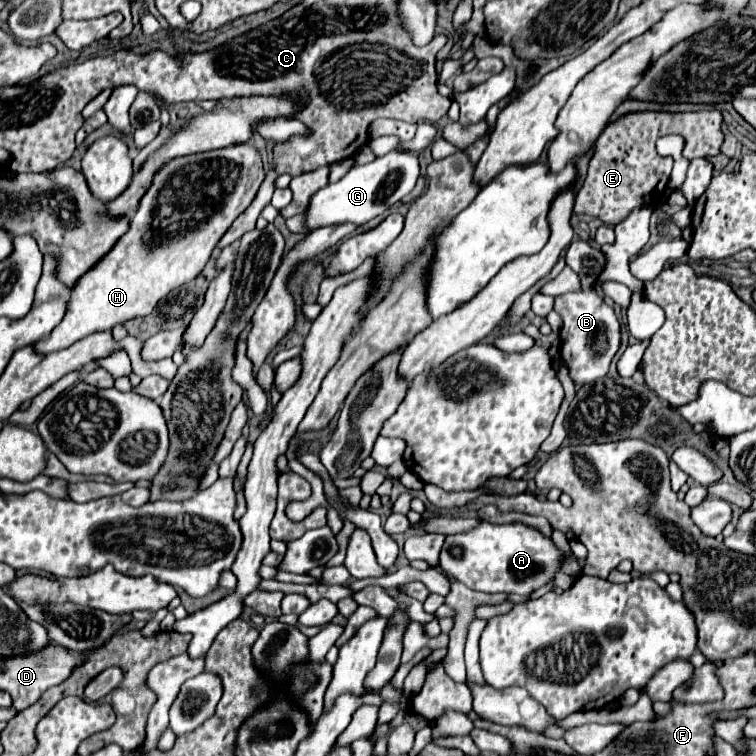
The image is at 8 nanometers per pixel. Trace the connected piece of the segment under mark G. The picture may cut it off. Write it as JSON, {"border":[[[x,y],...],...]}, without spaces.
{"border":[[[391,152],[381,158],[375,158],[369,164],[353,166],[339,182],[327,184],[317,194],[311,196],[309,206],[305,210],[303,228],[315,230],[321,226],[337,226],[351,222],[355,226],[363,226],[375,216],[389,210],[395,202],[407,196],[419,178],[419,160],[407,152]]]}

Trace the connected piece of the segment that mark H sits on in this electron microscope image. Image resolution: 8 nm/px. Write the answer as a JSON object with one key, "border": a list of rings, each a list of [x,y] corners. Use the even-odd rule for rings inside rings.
{"border":[[[249,144],[227,146],[223,150],[209,150],[203,154],[189,154],[167,162],[167,166],[163,166],[163,170],[155,174],[151,190],[147,190],[147,194],[141,198],[139,208],[131,218],[129,230],[115,242],[115,246],[103,256],[103,260],[91,266],[91,270],[87,270],[75,282],[75,286],[69,290],[71,296],[67,302],[67,314],[47,338],[33,344],[35,352],[57,352],[89,334],[111,332],[111,328],[117,324],[125,324],[127,320],[151,314],[159,300],[163,300],[171,290],[191,282],[205,268],[221,236],[229,230],[235,218],[253,202],[263,178],[265,174],[261,156]]]}

